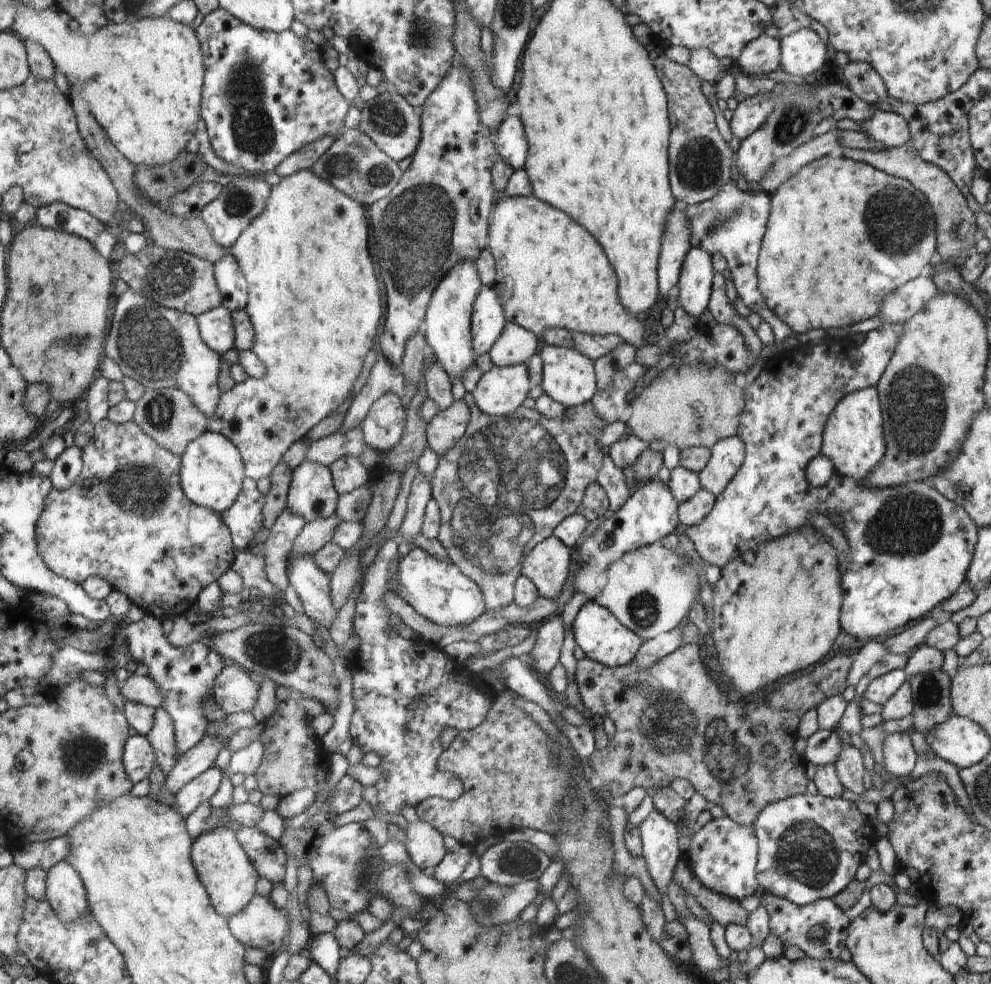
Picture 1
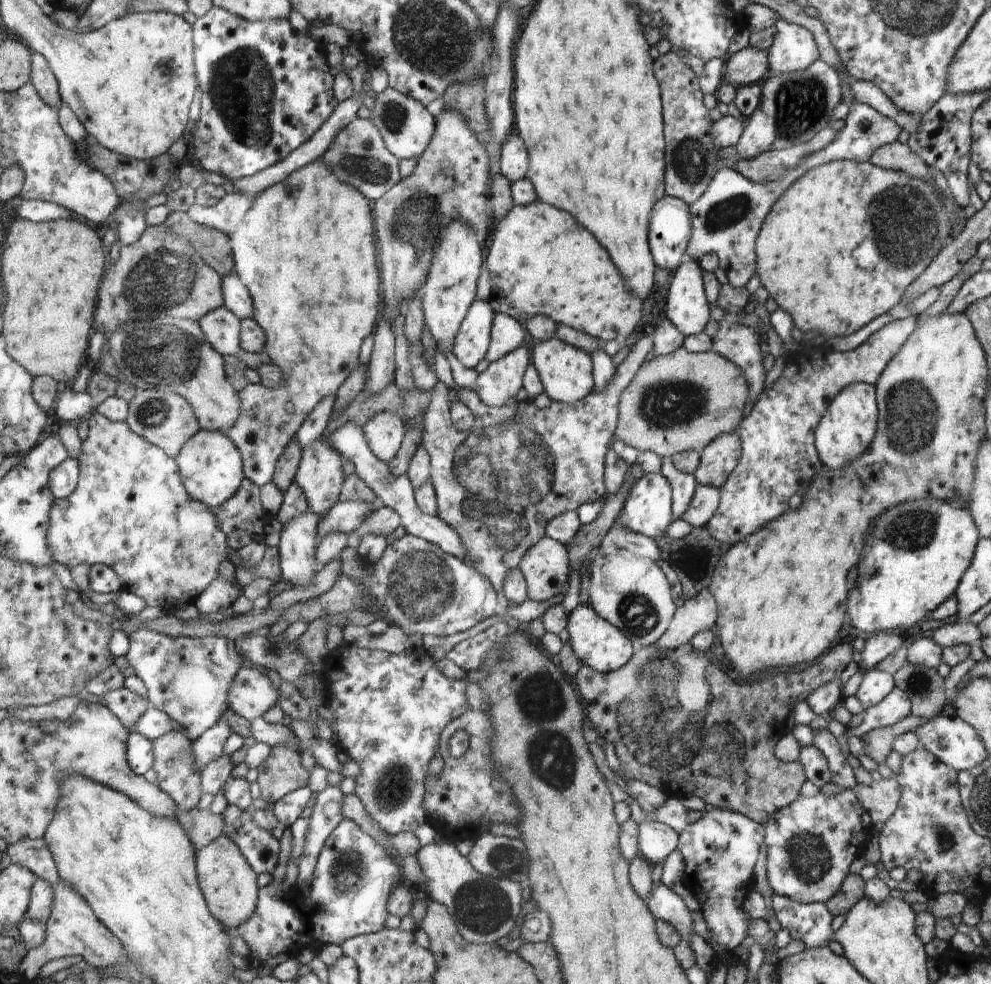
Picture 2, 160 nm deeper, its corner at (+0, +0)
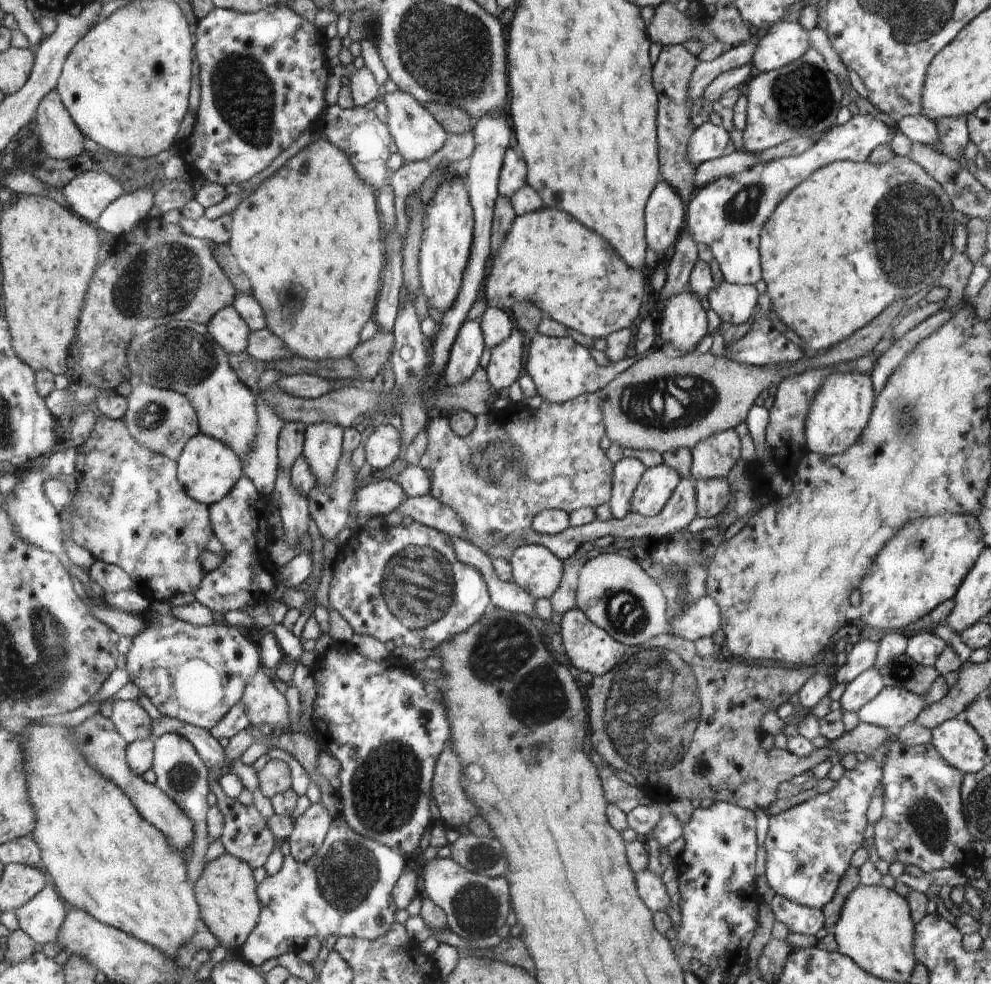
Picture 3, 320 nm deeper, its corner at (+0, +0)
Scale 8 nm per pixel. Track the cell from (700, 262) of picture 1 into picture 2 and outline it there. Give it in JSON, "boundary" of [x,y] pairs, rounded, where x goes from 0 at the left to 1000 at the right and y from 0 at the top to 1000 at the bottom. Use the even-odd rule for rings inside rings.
{"boundary":[[[690,258],[676,282],[677,287],[671,303],[672,323],[691,342],[696,341],[696,339],[708,337],[710,331],[712,331],[712,327],[716,325],[716,315],[714,315],[714,307],[712,307],[713,298],[709,286],[709,276],[710,274],[708,274],[705,265]]]}

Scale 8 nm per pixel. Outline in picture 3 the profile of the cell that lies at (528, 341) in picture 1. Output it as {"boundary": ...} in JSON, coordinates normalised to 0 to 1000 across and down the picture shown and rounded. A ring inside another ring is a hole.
{"boundary":[[[491,311],[483,328],[487,336],[487,349],[492,356],[516,341],[517,327],[515,327],[513,318],[507,316],[505,312]]]}

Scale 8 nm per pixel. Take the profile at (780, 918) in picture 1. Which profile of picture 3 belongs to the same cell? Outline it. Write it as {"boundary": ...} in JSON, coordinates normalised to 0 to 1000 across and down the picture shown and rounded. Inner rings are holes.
{"boundary":[[[786,909],[780,912],[777,923],[781,927],[782,935],[793,939],[797,947],[807,947],[817,951],[817,949],[822,950],[831,941],[832,931],[829,931],[829,924],[807,920]]]}

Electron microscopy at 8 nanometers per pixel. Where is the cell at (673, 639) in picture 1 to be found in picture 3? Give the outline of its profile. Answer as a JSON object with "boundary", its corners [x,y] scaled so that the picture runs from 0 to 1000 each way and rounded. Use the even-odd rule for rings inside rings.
{"boundary":[[[718,607],[705,608],[676,634],[674,644],[693,648],[699,653],[710,647],[717,647],[730,634],[726,613]]]}

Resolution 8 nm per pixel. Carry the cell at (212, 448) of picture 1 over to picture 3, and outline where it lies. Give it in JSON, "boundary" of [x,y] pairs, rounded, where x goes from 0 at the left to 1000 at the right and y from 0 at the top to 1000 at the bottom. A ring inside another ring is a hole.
{"boundary":[[[201,439],[192,447],[188,448],[188,453],[184,461],[179,465],[179,485],[186,497],[186,500],[200,510],[206,511],[211,515],[217,510],[224,509],[236,496],[238,489],[244,482],[244,474],[240,461],[229,454],[221,447],[214,445],[213,442]]]}

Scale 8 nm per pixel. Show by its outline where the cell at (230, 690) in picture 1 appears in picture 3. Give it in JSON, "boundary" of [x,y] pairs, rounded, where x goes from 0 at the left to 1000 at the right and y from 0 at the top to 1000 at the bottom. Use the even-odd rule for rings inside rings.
{"boundary":[[[262,680],[249,697],[245,705],[245,713],[249,717],[249,725],[256,739],[262,736],[272,736],[276,740],[290,740],[292,732],[292,715],[290,708],[283,704],[275,696],[273,689]]]}

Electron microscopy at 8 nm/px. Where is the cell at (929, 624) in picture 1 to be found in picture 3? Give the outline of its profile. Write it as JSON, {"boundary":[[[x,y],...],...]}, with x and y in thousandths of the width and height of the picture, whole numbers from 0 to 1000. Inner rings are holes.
{"boundary":[[[881,650],[865,652],[856,664],[854,673],[844,679],[839,688],[843,695],[856,695],[870,682],[883,677],[886,665],[886,653]]]}

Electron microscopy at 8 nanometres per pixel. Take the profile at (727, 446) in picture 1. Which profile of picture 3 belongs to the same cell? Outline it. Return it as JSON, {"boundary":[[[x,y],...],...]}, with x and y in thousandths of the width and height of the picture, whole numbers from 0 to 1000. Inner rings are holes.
{"boundary":[[[732,437],[709,445],[696,459],[696,478],[701,489],[733,487],[747,465],[747,445],[743,437]]]}

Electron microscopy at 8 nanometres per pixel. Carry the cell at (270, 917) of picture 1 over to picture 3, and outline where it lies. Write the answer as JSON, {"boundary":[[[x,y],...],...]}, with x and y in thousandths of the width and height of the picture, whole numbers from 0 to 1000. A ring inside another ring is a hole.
{"boundary":[[[336,831],[326,859],[317,870],[308,875],[299,875],[289,867],[283,884],[262,897],[262,945],[258,945],[254,953],[249,953],[250,961],[244,965],[247,978],[260,984],[269,976],[285,970],[303,970],[313,952],[321,952],[323,957],[333,949],[339,949],[341,953],[357,952],[372,956],[387,952],[400,939],[402,923],[398,916],[398,902],[409,880],[407,869],[381,855],[363,850],[347,832]]]}

